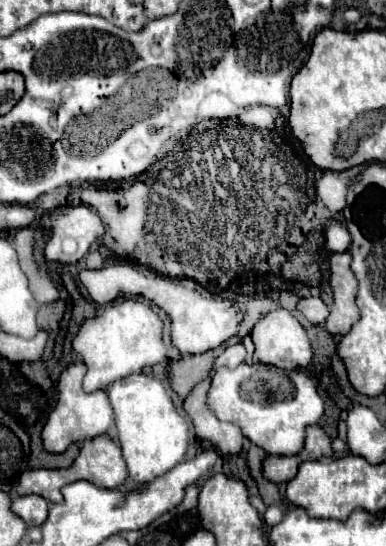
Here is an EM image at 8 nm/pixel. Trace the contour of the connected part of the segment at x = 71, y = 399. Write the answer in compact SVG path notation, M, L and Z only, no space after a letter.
M74 363L68 369L64 369L58 379L58 403L42 429L42 445L44 451L48 453L64 453L72 443L82 443L86 439L94 439L96 435L106 435L110 427L114 427L114 413L106 391L84 393L82 389L84 375L86 375L84 363Z

